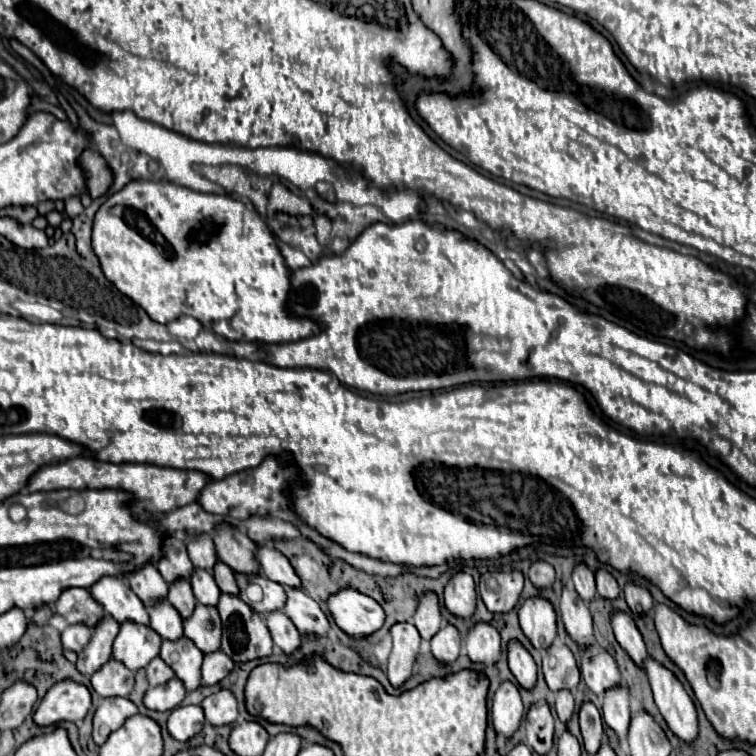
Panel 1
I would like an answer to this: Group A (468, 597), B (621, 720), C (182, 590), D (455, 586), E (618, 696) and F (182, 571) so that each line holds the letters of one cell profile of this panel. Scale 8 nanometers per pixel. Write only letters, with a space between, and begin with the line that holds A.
A D
B E
C
F

